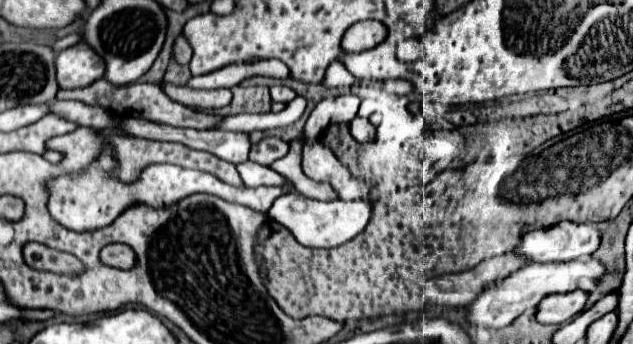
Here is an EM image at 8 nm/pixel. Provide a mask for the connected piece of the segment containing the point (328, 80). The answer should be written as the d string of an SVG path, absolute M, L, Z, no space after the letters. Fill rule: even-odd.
M341 59L333 61L333 63L327 67L323 85L327 85L327 87L351 87L351 85L355 85L355 83L357 83L357 79L345 69L345 65L343 65Z

